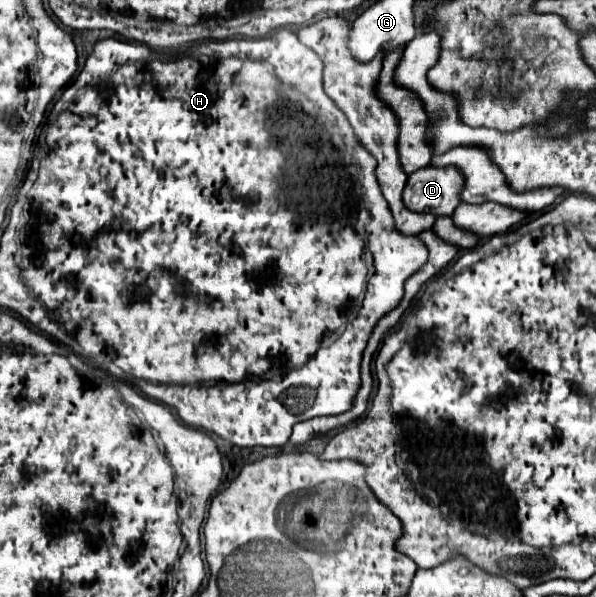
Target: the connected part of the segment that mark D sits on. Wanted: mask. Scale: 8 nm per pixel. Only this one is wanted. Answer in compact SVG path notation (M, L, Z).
M454 167L418 169L408 177L402 193L404 207L414 213L434 213L436 217L450 215L458 205L464 179Z

